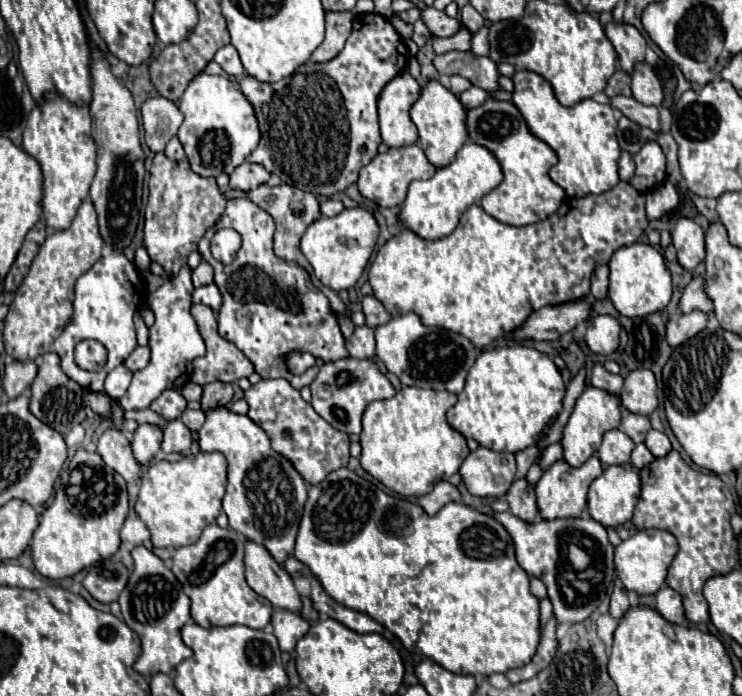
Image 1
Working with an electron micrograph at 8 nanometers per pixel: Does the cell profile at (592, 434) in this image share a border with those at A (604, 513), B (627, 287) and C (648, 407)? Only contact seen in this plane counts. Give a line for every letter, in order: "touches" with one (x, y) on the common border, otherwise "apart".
A: apart
B: apart
C: touches (620, 402)

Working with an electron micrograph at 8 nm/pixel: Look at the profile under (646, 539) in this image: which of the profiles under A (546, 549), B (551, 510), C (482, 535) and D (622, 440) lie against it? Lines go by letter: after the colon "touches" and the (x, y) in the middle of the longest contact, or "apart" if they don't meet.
A: touches (614, 564)
B: apart
C: apart
D: apart

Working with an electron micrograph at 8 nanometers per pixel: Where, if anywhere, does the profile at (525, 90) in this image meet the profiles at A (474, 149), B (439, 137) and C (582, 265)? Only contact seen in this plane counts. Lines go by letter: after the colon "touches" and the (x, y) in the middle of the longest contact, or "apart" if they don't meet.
A: apart
B: apart
C: touches (592, 193)

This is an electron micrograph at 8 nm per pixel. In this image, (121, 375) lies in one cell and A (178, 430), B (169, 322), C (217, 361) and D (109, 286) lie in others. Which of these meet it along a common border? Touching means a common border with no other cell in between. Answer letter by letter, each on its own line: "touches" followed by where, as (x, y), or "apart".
A: apart
B: touches (127, 388)
C: apart
D: touches (110, 371)

